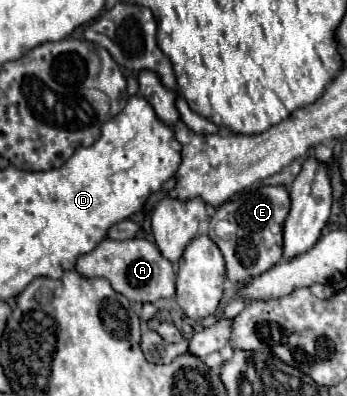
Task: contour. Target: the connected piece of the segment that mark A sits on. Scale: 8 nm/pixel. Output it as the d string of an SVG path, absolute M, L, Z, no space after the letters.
M103 239L91 253L79 257L75 269L83 277L105 277L109 279L111 287L125 295L129 301L137 303L155 303L163 297L171 297L175 293L175 277L171 261L167 261L159 247L147 239L125 239L125 241L111 241Z

